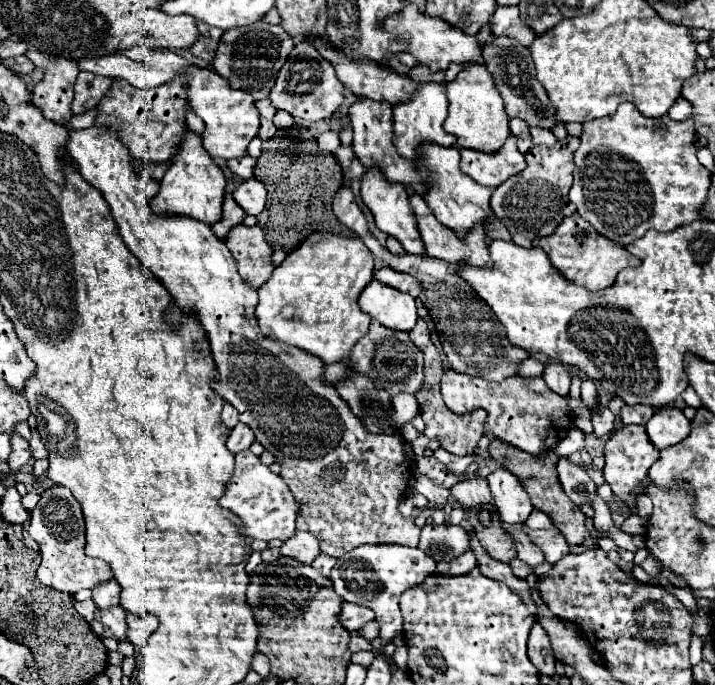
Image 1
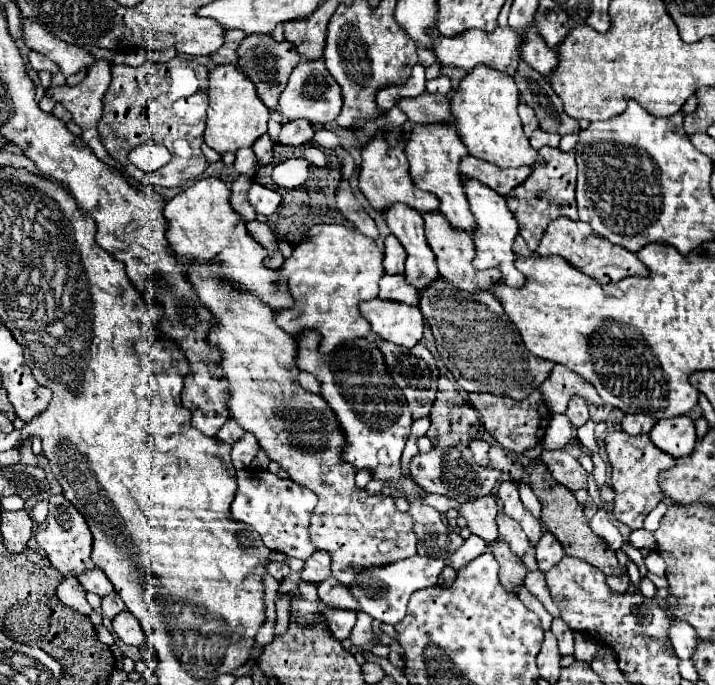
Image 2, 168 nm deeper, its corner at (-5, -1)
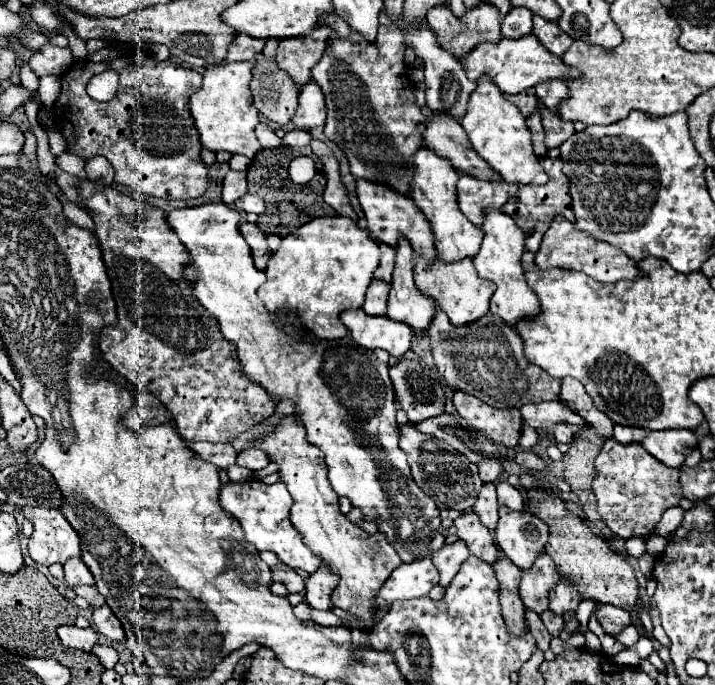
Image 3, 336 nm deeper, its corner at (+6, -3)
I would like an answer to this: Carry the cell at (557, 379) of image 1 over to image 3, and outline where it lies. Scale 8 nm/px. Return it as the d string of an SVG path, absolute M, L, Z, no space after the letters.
M558 423L558 425L554 427L554 439L556 439L556 443L570 443L570 441L572 441L570 425L566 425L566 423Z

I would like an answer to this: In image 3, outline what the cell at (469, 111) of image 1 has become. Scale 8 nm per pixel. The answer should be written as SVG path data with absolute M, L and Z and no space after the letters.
M488 77L478 79L478 87L470 97L468 113L462 119L462 127L468 133L468 139L476 149L476 153L494 171L498 171L504 177L504 181L520 183L520 185L528 185L528 183L544 185L548 181L548 175L544 173L538 157L532 151L530 129L526 125L524 115L514 103L504 99L500 89Z

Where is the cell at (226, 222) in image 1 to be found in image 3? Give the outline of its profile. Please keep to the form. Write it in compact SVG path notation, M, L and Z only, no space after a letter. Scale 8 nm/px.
M228 171L224 177L224 189L222 189L222 201L226 205L232 205L238 197L246 193L246 173Z

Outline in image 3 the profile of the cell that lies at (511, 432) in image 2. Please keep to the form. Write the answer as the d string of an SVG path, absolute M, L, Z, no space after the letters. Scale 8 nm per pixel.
M456 391L452 403L460 417L464 417L494 443L500 443L506 449L514 449L518 445L522 429L522 417L518 409L494 409L464 391Z

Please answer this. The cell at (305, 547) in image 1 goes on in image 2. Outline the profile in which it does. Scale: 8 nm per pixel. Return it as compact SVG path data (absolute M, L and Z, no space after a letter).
M317 549L303 565L301 569L301 579L303 581L309 581L309 583L321 583L325 577L331 575L331 569L329 569L329 563L331 563L331 557L327 551L323 549Z

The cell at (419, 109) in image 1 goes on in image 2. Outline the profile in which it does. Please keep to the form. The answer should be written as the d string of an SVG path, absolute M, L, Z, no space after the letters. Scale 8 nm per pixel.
M425 123L417 125L411 129L407 145L405 145L405 155L409 161L409 173L413 177L413 183L429 193L435 193L441 201L441 213L447 217L447 221L457 227L471 231L475 229L475 219L469 211L467 197L461 187L461 175L459 175L459 161L467 153L467 147L455 133L453 123Z

